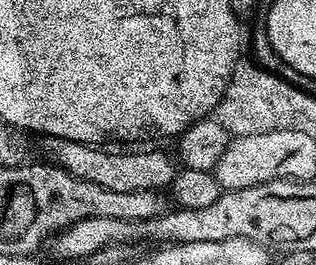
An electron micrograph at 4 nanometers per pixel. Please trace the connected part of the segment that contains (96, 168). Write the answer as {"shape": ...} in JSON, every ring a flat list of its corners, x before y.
{"shape":[[50,134,44,135,42,140,50,163,77,178,85,178,85,182,97,182,97,186,105,186,105,190,154,192,166,189,177,175,177,160,172,153,171,157,167,152,106,152,108,149,103,146]]}

